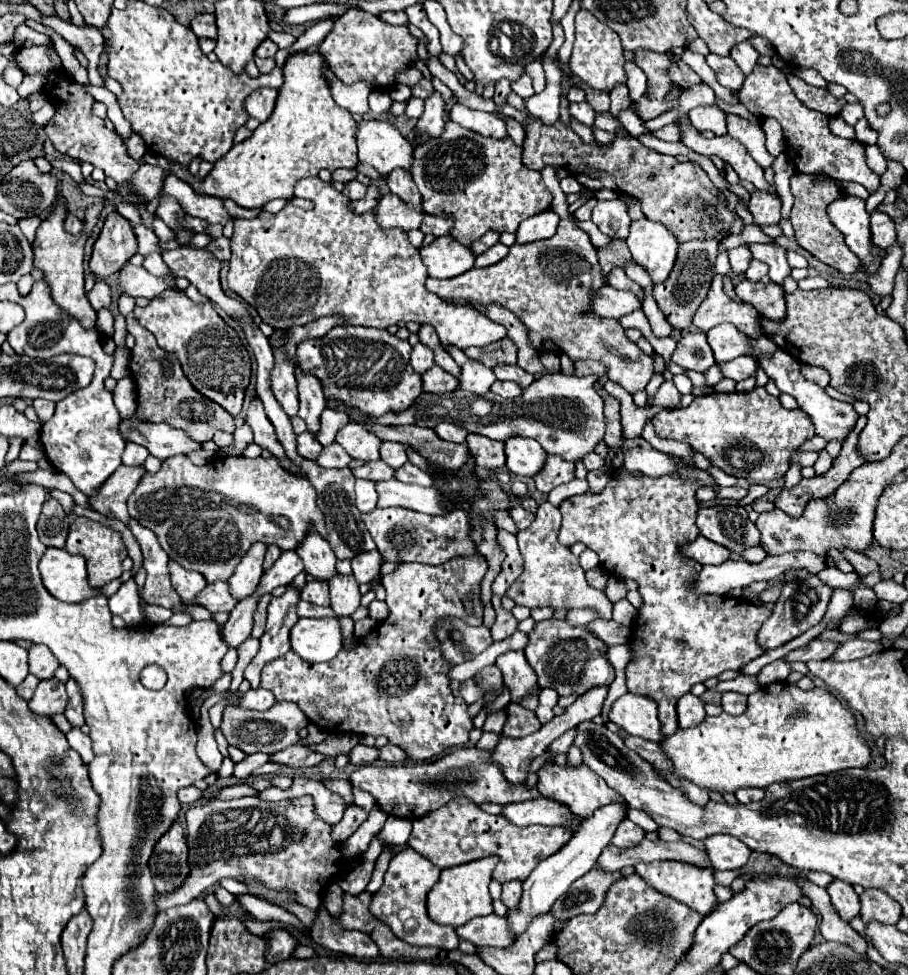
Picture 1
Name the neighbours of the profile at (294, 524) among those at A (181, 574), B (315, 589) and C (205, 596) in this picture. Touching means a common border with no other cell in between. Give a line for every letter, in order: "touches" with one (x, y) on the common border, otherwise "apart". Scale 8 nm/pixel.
A: touches (190, 570)
B: apart
C: touches (218, 580)

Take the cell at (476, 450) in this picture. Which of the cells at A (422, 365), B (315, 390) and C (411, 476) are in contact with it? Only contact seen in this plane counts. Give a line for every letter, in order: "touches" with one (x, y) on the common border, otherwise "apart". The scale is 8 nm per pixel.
A: apart
B: apart
C: apart

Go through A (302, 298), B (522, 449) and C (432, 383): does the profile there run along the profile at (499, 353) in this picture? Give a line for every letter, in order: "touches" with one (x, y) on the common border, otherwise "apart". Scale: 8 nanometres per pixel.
A: touches (485, 344)
B: apart
C: apart

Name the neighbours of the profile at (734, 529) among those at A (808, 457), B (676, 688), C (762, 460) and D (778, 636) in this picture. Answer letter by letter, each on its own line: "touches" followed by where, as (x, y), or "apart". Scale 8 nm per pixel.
A: apart
B: touches (695, 521)
C: apart
D: apart

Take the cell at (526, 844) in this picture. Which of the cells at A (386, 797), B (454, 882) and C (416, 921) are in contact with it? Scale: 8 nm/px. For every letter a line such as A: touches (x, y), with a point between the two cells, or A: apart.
A: touches (446, 804)
B: touches (475, 860)
C: touches (425, 857)

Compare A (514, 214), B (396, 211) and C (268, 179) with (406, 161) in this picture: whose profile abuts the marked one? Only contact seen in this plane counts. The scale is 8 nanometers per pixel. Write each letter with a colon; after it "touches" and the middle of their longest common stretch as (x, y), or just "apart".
A: touches (414, 160)
B: apart
C: touches (356, 143)

